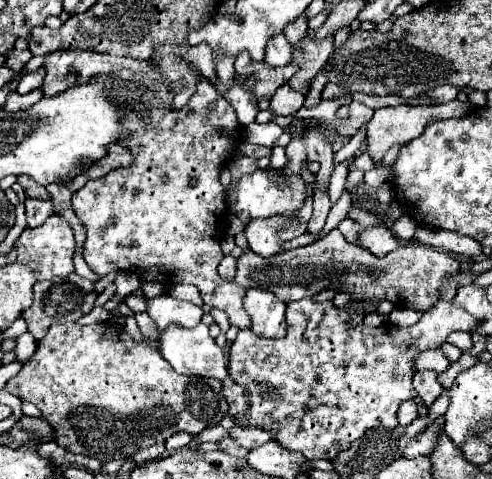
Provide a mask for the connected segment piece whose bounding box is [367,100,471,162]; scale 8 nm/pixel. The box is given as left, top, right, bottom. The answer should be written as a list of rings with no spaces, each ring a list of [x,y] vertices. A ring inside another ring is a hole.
[[[459,100],[447,102],[447,104],[439,104],[439,106],[395,106],[395,108],[379,108],[375,110],[371,122],[367,124],[367,140],[369,140],[369,150],[367,154],[373,158],[373,162],[379,162],[385,152],[399,144],[407,144],[411,140],[415,140],[419,134],[423,134],[425,124],[431,122],[431,118],[459,118],[459,116],[467,116],[471,112],[471,104],[463,104]]]

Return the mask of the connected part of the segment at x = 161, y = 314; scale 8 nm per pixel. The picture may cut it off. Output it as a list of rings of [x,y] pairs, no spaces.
[[[167,294],[151,298],[147,314],[157,324],[157,330],[161,332],[169,324],[181,324],[181,326],[195,326],[201,322],[203,310],[201,306],[195,306],[191,302],[183,302],[177,298],[171,298]]]

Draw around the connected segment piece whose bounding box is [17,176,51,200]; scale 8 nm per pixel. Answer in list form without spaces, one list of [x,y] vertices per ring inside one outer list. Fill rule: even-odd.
[[[19,176],[17,180],[19,180],[21,188],[25,190],[25,194],[27,194],[29,198],[39,198],[39,200],[49,200],[49,198],[51,198],[49,192],[45,190],[45,186],[37,184],[33,178],[29,178],[29,176]]]

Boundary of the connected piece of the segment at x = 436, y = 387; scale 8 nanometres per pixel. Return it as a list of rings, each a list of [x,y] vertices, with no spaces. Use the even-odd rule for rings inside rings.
[[[433,370],[415,372],[413,388],[421,396],[425,406],[431,406],[441,396],[441,392],[443,392],[443,386],[437,382],[437,372],[433,372]]]

